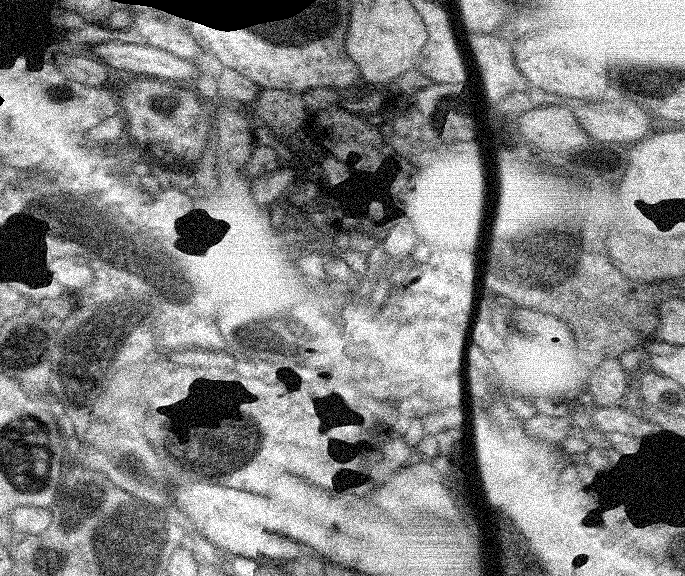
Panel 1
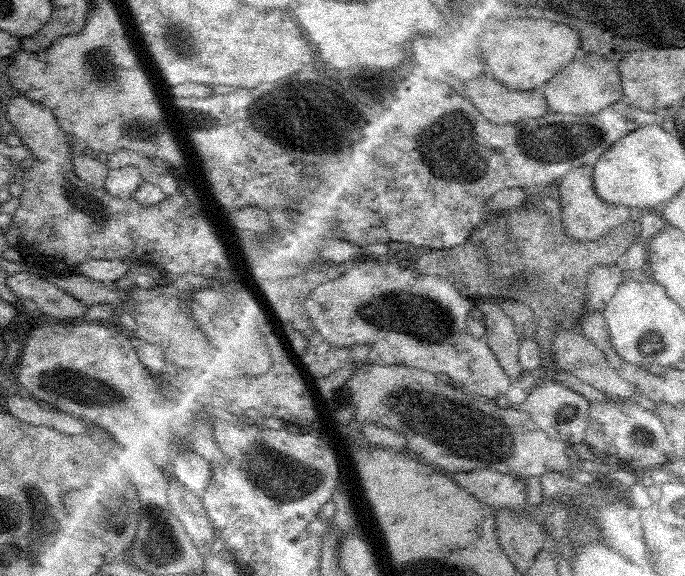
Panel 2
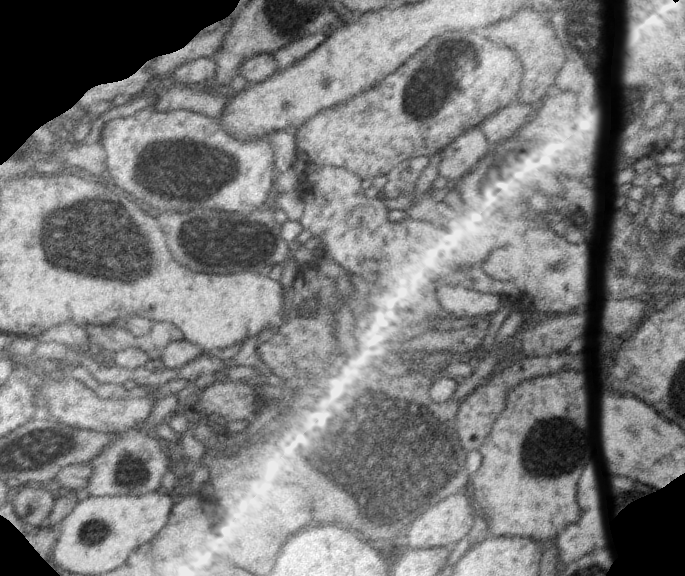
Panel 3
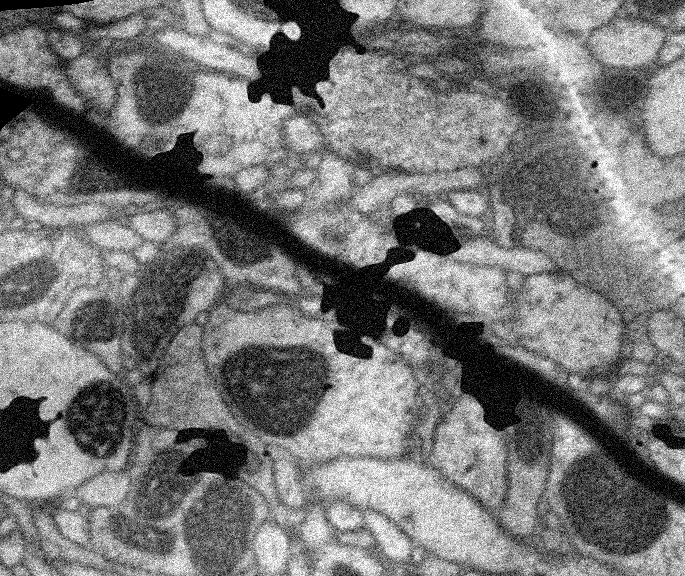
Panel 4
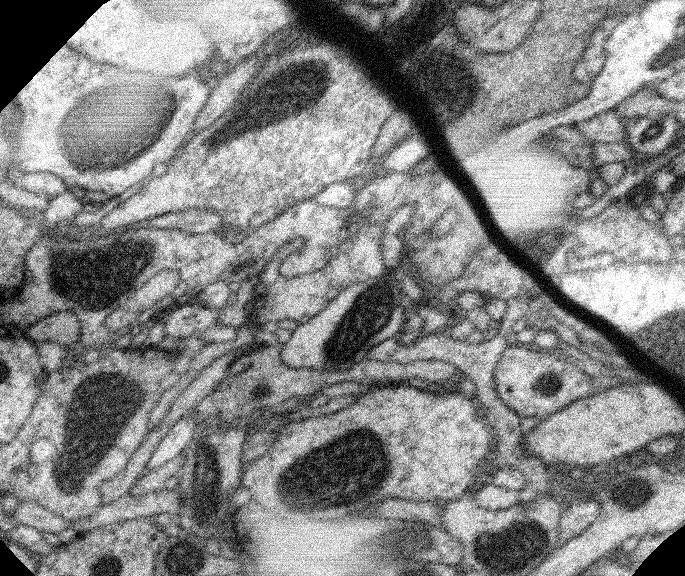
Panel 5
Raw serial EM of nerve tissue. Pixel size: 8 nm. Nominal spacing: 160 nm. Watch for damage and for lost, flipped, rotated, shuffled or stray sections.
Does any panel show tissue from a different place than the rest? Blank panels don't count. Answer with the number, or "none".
none

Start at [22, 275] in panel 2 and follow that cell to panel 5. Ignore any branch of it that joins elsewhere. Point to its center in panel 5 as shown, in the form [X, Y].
[152, 480]

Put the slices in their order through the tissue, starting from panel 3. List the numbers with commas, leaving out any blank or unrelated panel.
3, 1, 4, 5, 2

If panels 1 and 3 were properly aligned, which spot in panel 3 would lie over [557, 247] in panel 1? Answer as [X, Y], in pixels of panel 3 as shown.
[341, 465]

